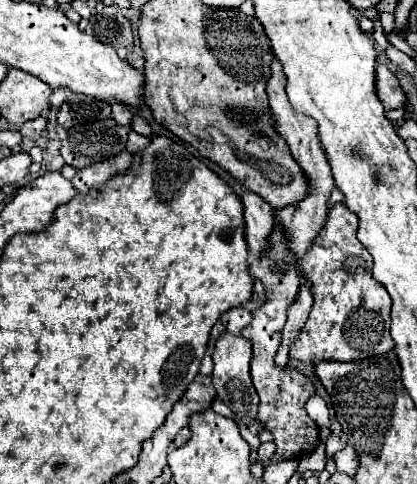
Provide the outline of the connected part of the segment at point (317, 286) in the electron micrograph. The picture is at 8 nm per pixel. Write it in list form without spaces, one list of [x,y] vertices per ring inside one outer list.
[[[338,202],[330,208],[328,220],[302,260],[302,272],[312,282],[314,304],[298,336],[290,344],[290,356],[302,362],[338,360],[352,362],[368,356],[386,354],[394,348],[390,336],[390,296],[382,284],[372,278],[370,252],[356,238],[358,218]]]

